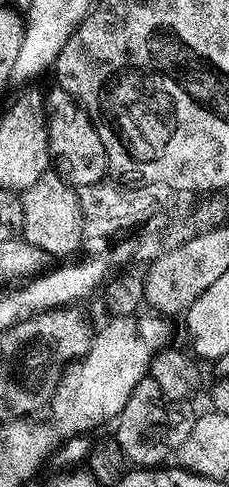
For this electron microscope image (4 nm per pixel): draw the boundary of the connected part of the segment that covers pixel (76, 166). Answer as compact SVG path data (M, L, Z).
M52 88L52 91L48 94L48 98L46 94L43 107L44 127L48 130L48 152L55 173L59 174L60 177L65 178L74 188L89 186L95 182L105 181L106 175L108 174L108 157L106 156L106 148L98 136L98 132L94 128L90 116L80 107L80 103L76 101L76 98L70 96L70 92L66 92L59 88Z

